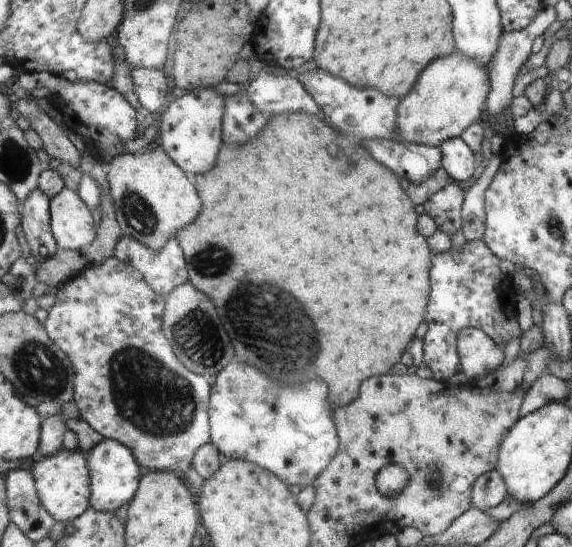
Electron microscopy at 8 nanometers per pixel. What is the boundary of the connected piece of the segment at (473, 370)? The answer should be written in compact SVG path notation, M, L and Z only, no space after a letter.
M467 327L460 331L457 348L468 379L481 379L500 369L503 363L504 349L479 328Z

